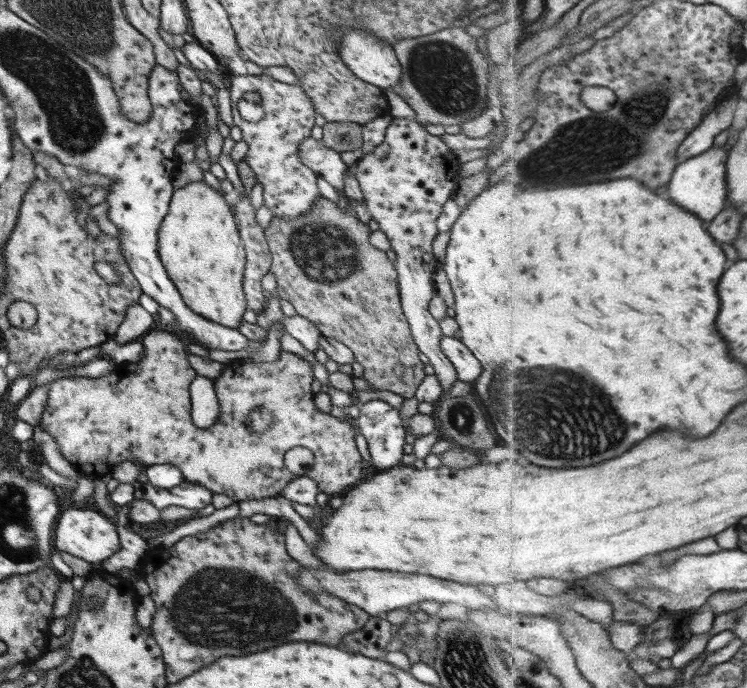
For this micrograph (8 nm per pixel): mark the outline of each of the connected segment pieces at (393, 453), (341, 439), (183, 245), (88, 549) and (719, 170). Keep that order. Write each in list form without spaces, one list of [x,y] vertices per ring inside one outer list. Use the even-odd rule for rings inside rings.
[[[370,400],[359,406],[360,415],[356,419],[360,432],[366,438],[372,460],[370,464],[379,470],[387,470],[392,466],[401,464],[406,444],[406,431],[403,418],[396,408],[380,400]]]
[[[159,327],[151,329],[140,340],[144,346],[144,356],[140,358],[138,363],[131,362],[124,364],[120,371],[114,373],[116,376],[108,376],[108,374],[98,378],[68,376],[54,379],[50,383],[47,405],[44,409],[44,413],[42,413],[42,417],[40,417],[39,426],[42,426],[43,432],[48,432],[48,434],[54,438],[54,442],[58,444],[60,454],[62,454],[68,462],[71,462],[77,471],[84,472],[84,474],[88,474],[90,478],[95,479],[106,476],[106,474],[111,472],[114,465],[124,462],[125,460],[132,462],[140,461],[146,464],[147,467],[157,464],[170,464],[181,470],[183,478],[186,481],[195,483],[199,482],[201,485],[204,485],[204,487],[210,489],[213,493],[225,494],[231,499],[234,499],[234,502],[236,503],[240,501],[248,501],[248,499],[262,499],[266,497],[281,496],[282,492],[280,492],[280,490],[282,490],[286,484],[290,483],[292,479],[297,478],[297,475],[288,471],[284,465],[284,454],[286,454],[290,448],[294,448],[294,446],[303,446],[304,448],[311,450],[312,454],[314,454],[314,463],[305,476],[312,478],[312,480],[316,482],[316,486],[318,486],[318,490],[320,490],[320,492],[328,492],[328,494],[340,492],[340,490],[344,490],[346,486],[350,486],[350,484],[358,482],[358,480],[360,480],[363,476],[364,464],[362,457],[360,456],[360,452],[356,448],[356,430],[354,429],[354,426],[345,419],[336,418],[333,415],[330,415],[330,413],[322,412],[316,408],[314,393],[312,392],[312,388],[310,388],[310,384],[312,384],[312,380],[314,380],[312,366],[306,360],[298,357],[298,355],[280,350],[279,359],[275,362],[256,362],[252,358],[242,358],[232,361],[224,368],[224,370],[222,370],[222,374],[220,374],[218,378],[215,378],[216,396],[218,398],[218,404],[220,404],[220,417],[218,417],[218,421],[216,421],[212,426],[202,428],[197,427],[191,420],[191,398],[189,388],[190,383],[192,383],[194,377],[197,376],[197,372],[188,362],[188,349],[186,342],[178,338],[177,334],[168,330],[159,329]],[[263,407],[265,407],[266,410],[272,414],[274,421],[272,421],[270,429],[266,429],[266,431],[258,433],[258,431],[254,431],[254,427],[250,427],[250,425],[246,423],[246,418],[248,418],[248,414],[250,414],[254,408]]]
[[[203,180],[173,190],[168,214],[158,229],[158,254],[184,304],[202,318],[238,329],[247,310],[243,291],[246,250],[227,198]]]
[[[70,508],[58,518],[54,548],[56,551],[66,552],[88,563],[102,563],[119,550],[120,534],[118,534],[117,527],[98,510],[92,512],[92,510]]]
[[[722,145],[680,163],[669,185],[672,194],[674,194],[674,200],[678,204],[682,204],[684,208],[696,212],[704,220],[718,218],[726,210],[726,202],[728,202],[728,196],[730,196],[731,191],[731,187],[728,186],[728,163],[730,156],[730,149],[726,145]]]

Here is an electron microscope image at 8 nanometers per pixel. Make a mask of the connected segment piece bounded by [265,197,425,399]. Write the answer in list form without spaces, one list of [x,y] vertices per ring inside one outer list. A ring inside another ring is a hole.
[[[323,197],[312,211],[300,214],[298,218],[272,218],[265,229],[265,238],[272,254],[271,272],[276,277],[276,290],[280,298],[288,300],[298,315],[314,322],[320,334],[350,348],[356,362],[364,368],[364,380],[374,390],[390,390],[404,399],[412,398],[422,389],[425,364],[418,357],[420,351],[400,304],[395,265],[383,250],[372,246],[371,232],[368,224]]]

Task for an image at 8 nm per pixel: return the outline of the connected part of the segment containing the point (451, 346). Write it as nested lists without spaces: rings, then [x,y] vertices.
[[[443,336],[440,342],[442,351],[454,368],[456,376],[462,382],[474,382],[482,373],[481,362],[472,354],[472,351],[456,337]]]

